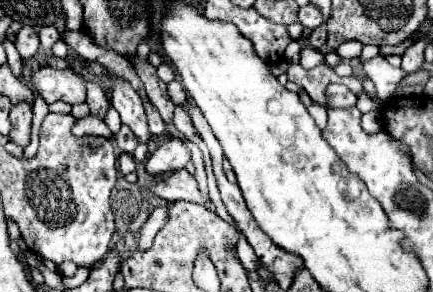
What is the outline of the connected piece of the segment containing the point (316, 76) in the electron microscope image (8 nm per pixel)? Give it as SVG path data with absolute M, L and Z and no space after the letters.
M289 66L287 68L287 76L289 76L289 82L295 82L297 86L301 86L313 102L319 102L319 104L325 104L325 88L327 84L341 83L345 84L347 88L351 88L357 96L361 94L361 80L357 80L355 76L349 76L349 78L341 78L337 76L331 68L327 66L317 66L313 70L305 70L303 66Z

